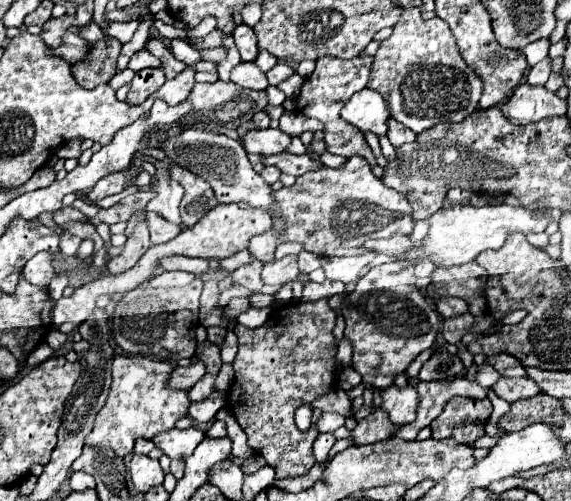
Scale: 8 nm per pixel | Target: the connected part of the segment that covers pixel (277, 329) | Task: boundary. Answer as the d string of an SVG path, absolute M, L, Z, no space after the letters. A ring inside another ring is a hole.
M326 299L314 303L296 301L274 311L262 327L248 329L236 325L234 329L238 353L232 363L236 377L228 391L228 409L244 429L248 447L274 467L276 479L306 475L316 463L312 445L318 437L316 421L322 411L312 409L312 425L304 433L294 423L294 411L300 405L312 405L314 399L326 395L334 387L334 317L336 313L332 313Z

